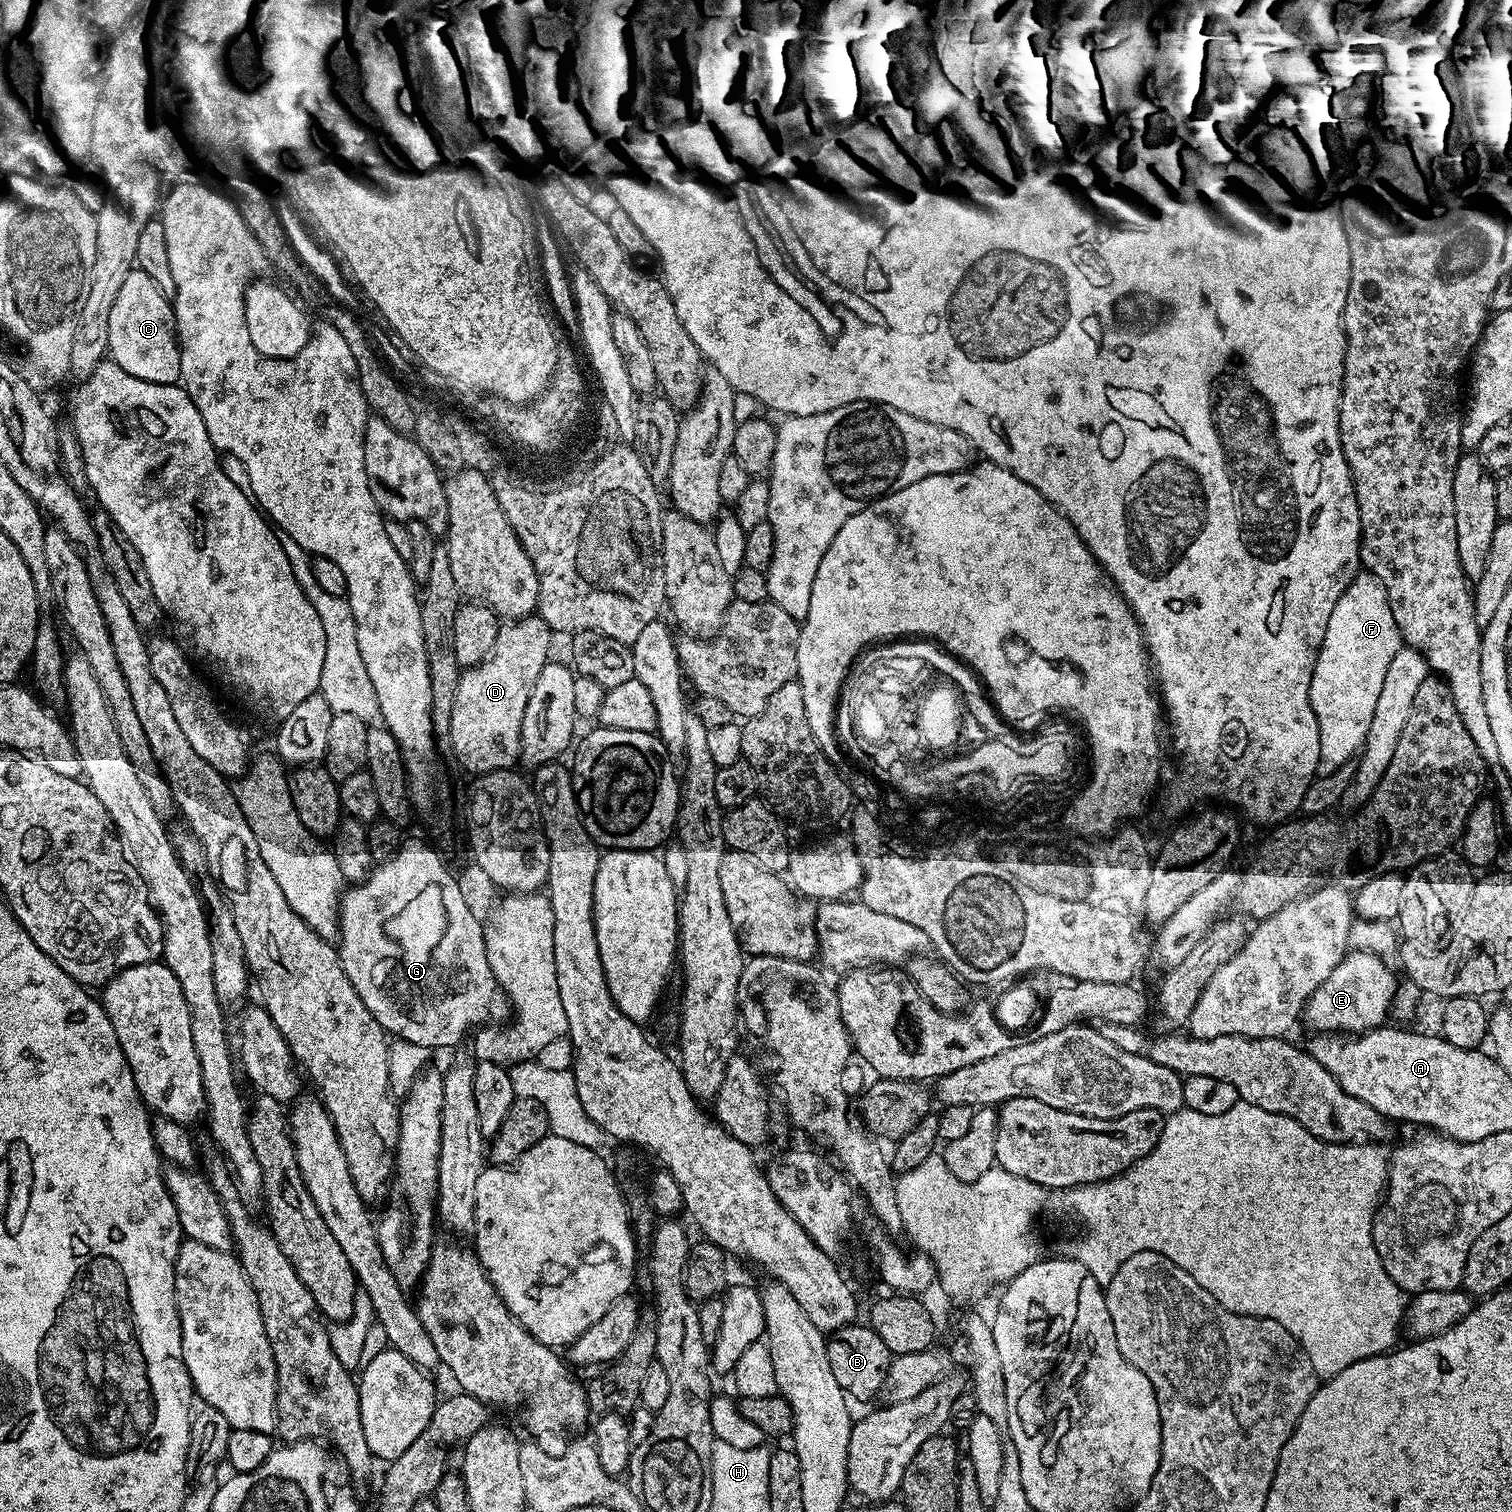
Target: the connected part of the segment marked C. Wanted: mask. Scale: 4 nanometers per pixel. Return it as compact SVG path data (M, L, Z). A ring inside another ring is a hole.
M133 268L110 309L108 351L126 374L155 384L175 384L180 379L180 345L176 335L176 313L169 297L158 290L154 278L141 268Z

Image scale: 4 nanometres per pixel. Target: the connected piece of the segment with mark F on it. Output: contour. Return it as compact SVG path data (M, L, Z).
M1357 572L1342 598L1338 598L1334 614L1330 614L1310 682L1310 706L1314 706L1318 718L1321 773L1334 772L1349 763L1368 743L1370 718L1374 718L1382 682L1386 682L1386 670L1401 646L1400 632L1394 614L1390 614L1382 582L1374 574Z

